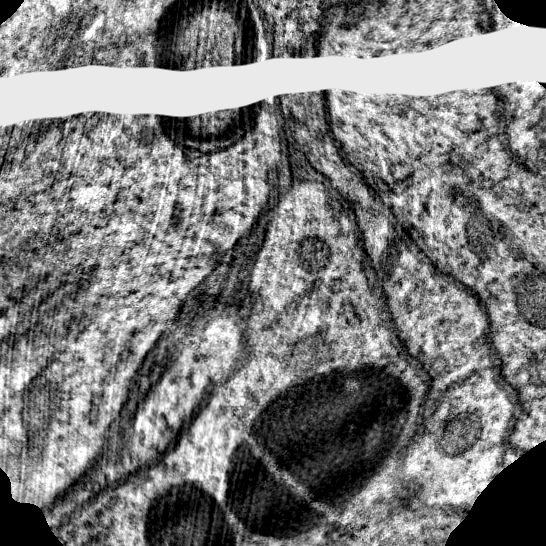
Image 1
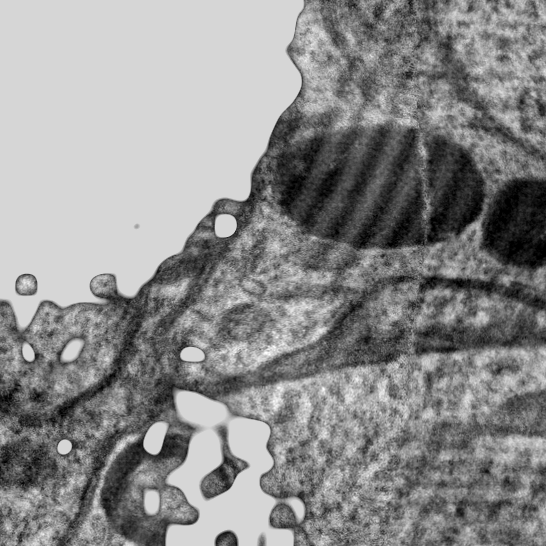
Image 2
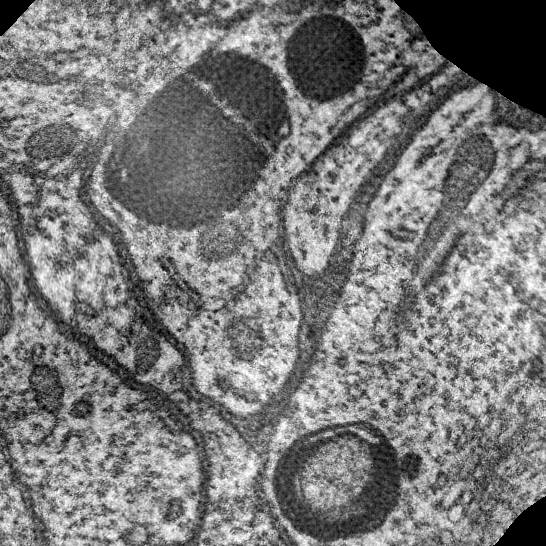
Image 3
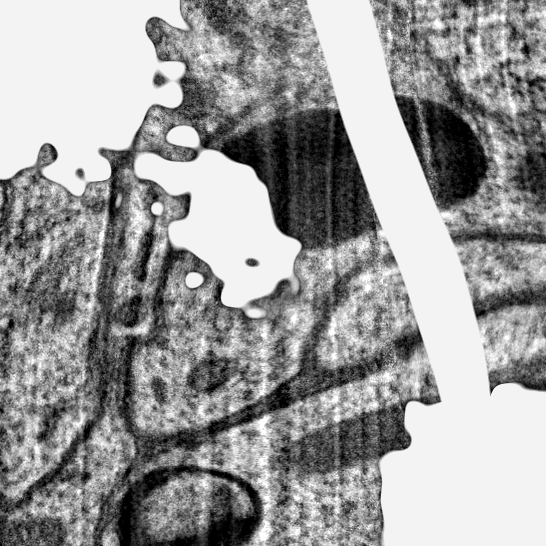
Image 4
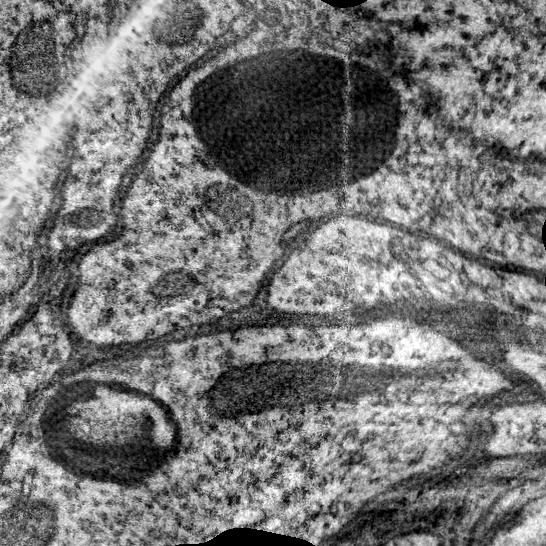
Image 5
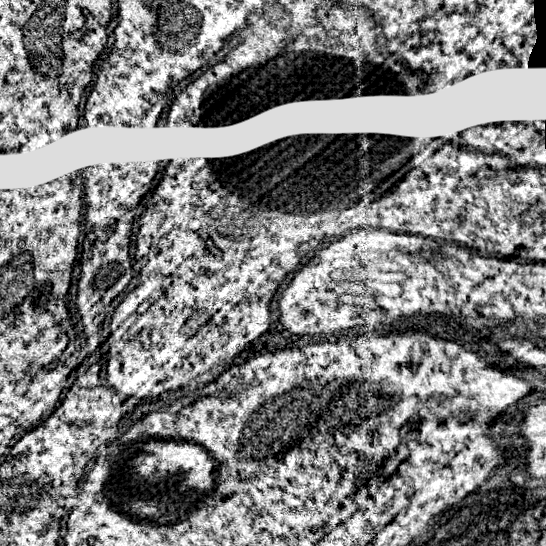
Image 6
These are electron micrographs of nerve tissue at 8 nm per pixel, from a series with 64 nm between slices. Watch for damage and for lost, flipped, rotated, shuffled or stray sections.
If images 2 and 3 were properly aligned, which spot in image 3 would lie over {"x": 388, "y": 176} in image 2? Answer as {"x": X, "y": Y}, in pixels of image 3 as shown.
{"x": 197, "y": 127}

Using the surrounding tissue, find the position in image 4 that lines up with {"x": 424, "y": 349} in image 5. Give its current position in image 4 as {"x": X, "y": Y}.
{"x": 520, "y": 352}

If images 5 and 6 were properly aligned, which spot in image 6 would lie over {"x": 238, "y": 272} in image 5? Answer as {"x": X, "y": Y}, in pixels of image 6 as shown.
{"x": 254, "y": 292}

